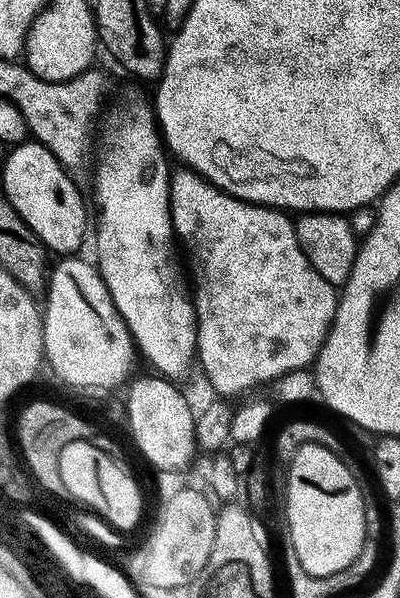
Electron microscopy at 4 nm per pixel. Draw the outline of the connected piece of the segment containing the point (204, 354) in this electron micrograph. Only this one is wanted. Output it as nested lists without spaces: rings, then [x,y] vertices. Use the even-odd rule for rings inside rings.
[[[178,169],[173,172],[170,176],[170,219],[174,223],[174,233],[177,239],[177,242],[180,244],[182,242],[182,247],[186,250],[186,255],[190,258],[190,271],[188,267],[188,275],[194,278],[194,287],[192,283],[192,298],[194,301],[194,318],[198,324],[198,350],[196,352],[197,362],[202,363],[202,369],[206,373],[206,379],[208,382],[214,386],[214,391],[218,395],[242,395],[245,391],[250,391],[253,387],[262,387],[265,388],[267,385],[274,382],[275,379],[278,379],[284,373],[289,371],[300,371],[306,368],[309,368],[313,364],[314,360],[318,358],[320,349],[324,345],[326,340],[326,334],[330,331],[330,326],[334,320],[334,314],[336,313],[336,305],[338,304],[339,292],[334,288],[328,281],[324,281],[324,277],[320,277],[320,273],[316,273],[316,269],[312,269],[312,265],[308,261],[308,257],[304,257],[304,249],[300,249],[300,241],[296,241],[296,229],[294,228],[294,219],[291,218],[289,214],[285,211],[279,211],[273,207],[261,207],[259,203],[249,203],[243,199],[237,199],[232,197],[228,193],[224,193],[218,187],[214,187],[206,179],[202,179],[194,171],[189,169]]]

